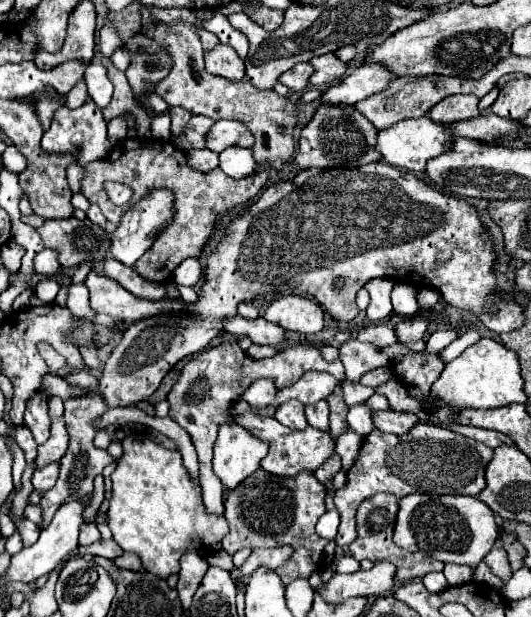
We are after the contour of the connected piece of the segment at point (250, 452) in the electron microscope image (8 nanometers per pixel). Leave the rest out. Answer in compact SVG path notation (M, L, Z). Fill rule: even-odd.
M223 423L215 441L213 471L225 489L237 487L245 477L259 469L269 445L255 435L249 435L239 423Z

